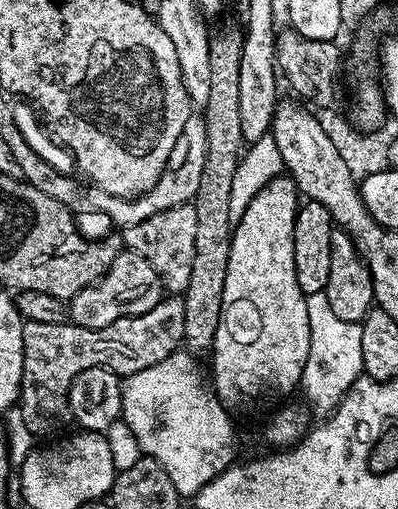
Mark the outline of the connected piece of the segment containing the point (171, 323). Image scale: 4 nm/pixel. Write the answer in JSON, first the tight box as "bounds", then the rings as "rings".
{"bounds":[16,295,184,433],"rings":[[[166,295],[152,307],[152,311],[144,311],[135,317],[116,319],[116,323],[108,323],[108,327],[89,329],[73,323],[57,325],[56,323],[36,323],[26,321],[23,324],[24,331],[24,371],[22,372],[22,386],[18,392],[16,402],[17,412],[22,412],[22,421],[34,433],[54,433],[62,429],[66,424],[71,424],[70,416],[70,384],[85,369],[91,369],[97,365],[104,369],[111,369],[119,375],[129,375],[136,371],[144,371],[144,367],[152,367],[164,359],[168,359],[173,353],[179,352],[183,344],[184,335],[184,303],[181,296]]]}

